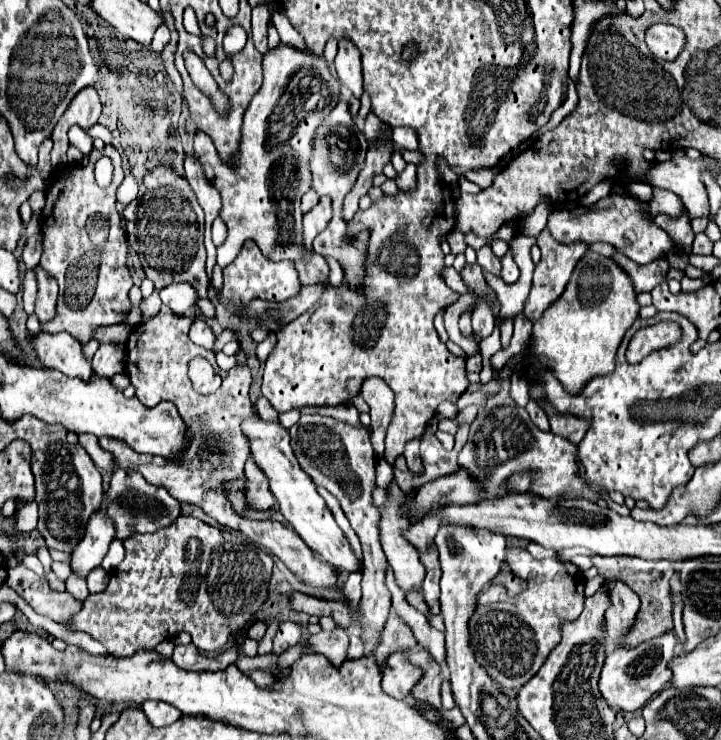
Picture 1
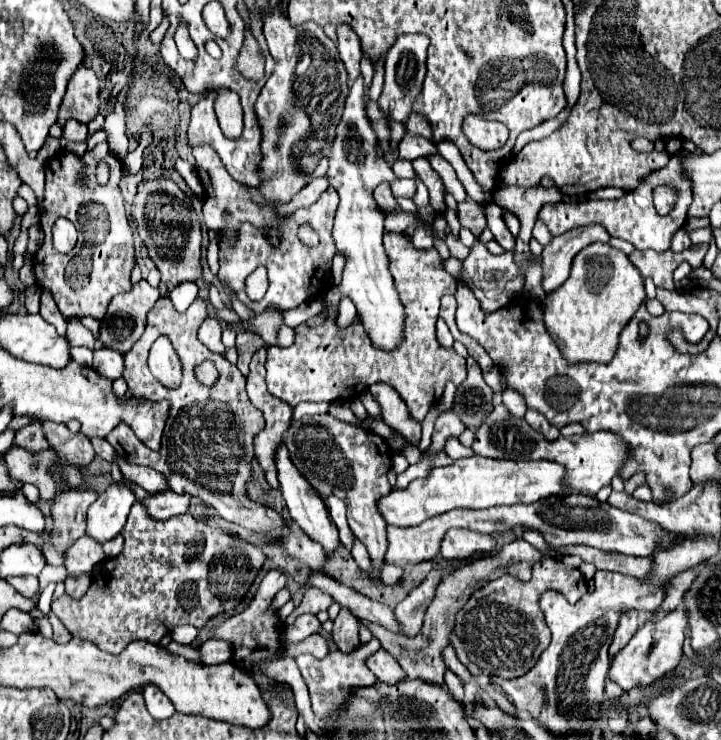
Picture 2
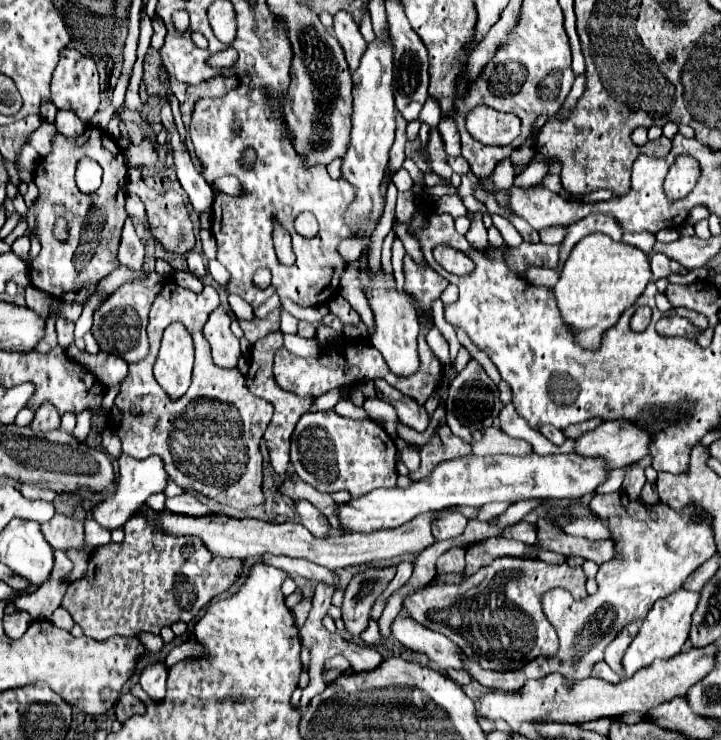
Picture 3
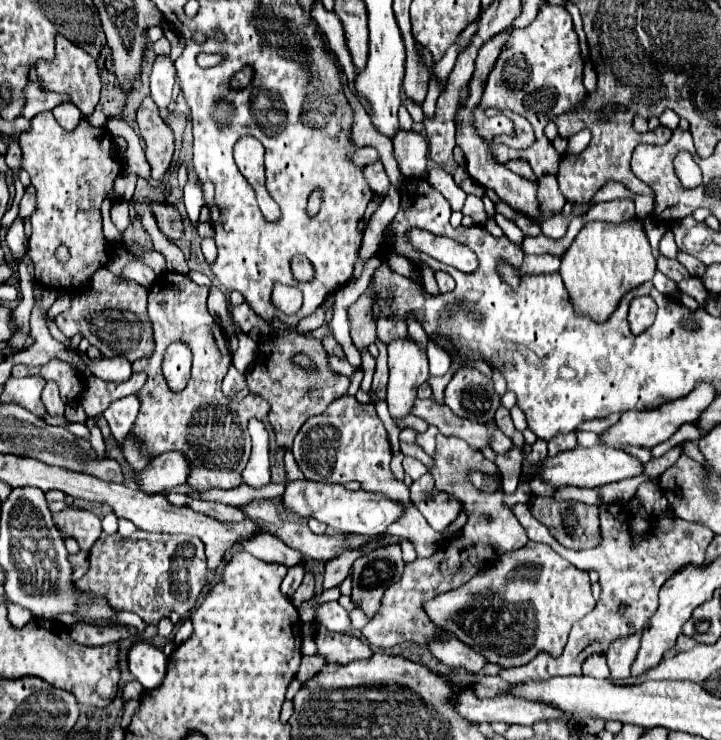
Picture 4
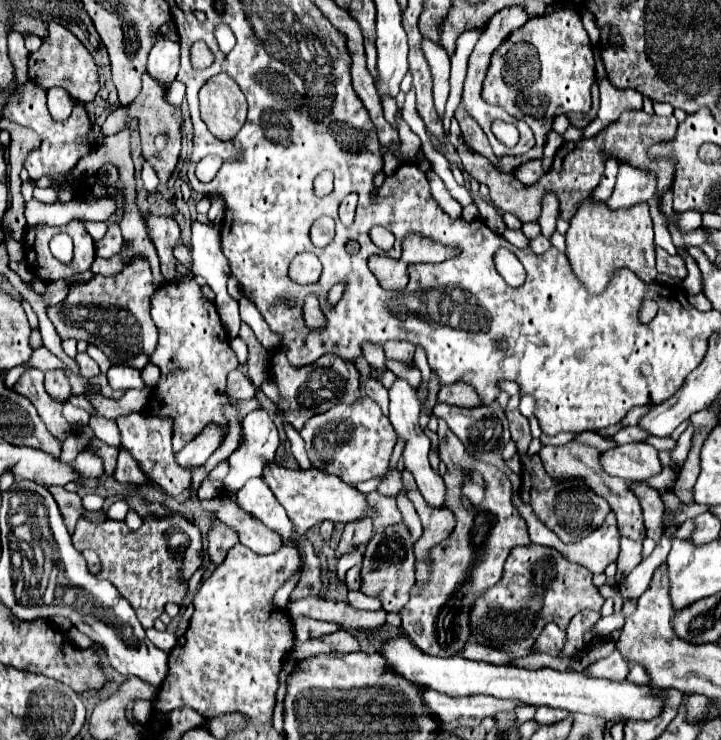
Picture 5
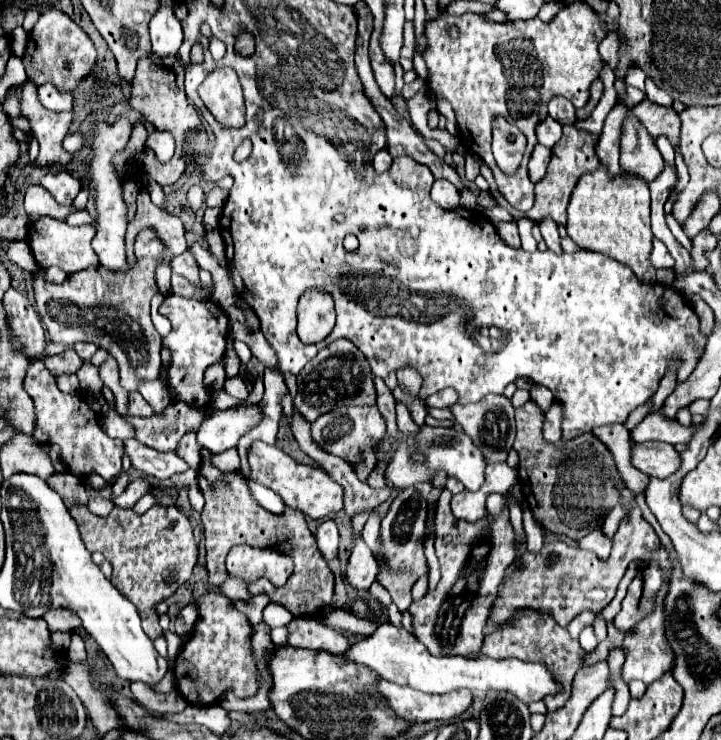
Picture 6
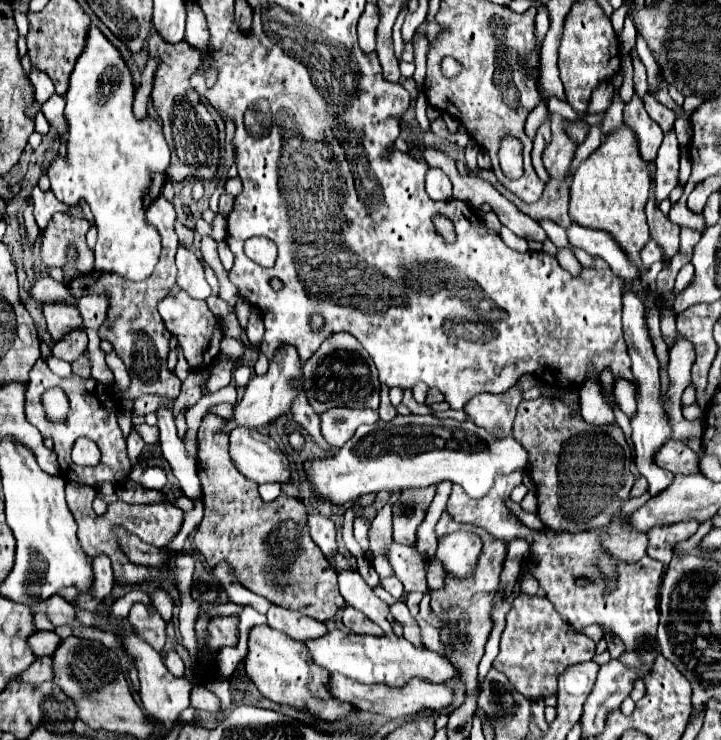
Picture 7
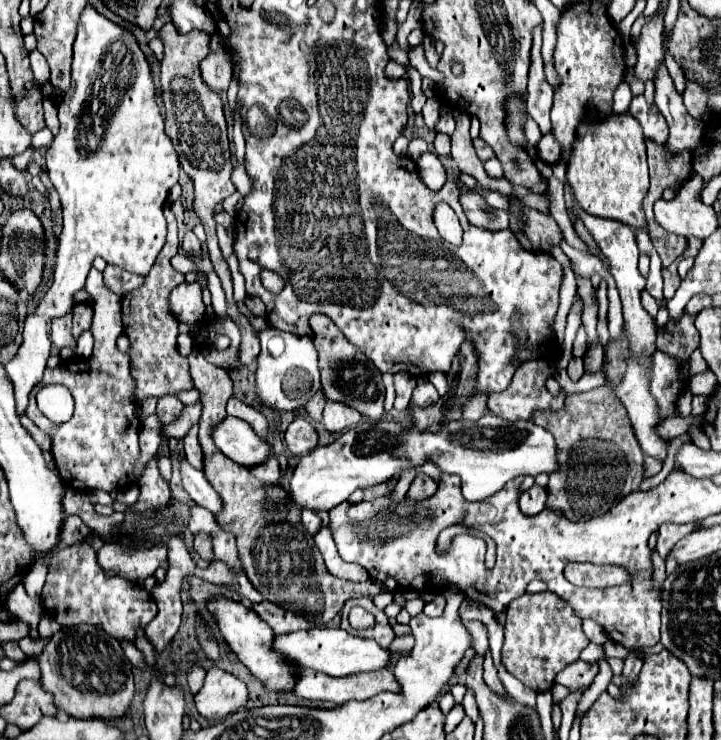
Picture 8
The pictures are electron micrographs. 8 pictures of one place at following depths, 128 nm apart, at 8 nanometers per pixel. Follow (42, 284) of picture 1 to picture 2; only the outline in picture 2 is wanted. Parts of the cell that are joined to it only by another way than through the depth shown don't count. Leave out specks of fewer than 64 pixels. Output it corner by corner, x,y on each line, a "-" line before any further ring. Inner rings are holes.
42,290
42,300
40,300
40,316
56,326
60,336
66,336
68,321
60,314
60,308
54,304
54,298
48,290

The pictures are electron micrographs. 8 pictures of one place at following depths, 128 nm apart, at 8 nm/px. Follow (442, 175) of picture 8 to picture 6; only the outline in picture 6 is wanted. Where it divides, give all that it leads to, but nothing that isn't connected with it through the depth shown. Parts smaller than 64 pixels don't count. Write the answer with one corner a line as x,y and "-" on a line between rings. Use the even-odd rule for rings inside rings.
434,180
432,184
432,200
436,204
440,204
442,208
458,208
458,202
460,202
460,194
456,190
456,186
448,184
448,180

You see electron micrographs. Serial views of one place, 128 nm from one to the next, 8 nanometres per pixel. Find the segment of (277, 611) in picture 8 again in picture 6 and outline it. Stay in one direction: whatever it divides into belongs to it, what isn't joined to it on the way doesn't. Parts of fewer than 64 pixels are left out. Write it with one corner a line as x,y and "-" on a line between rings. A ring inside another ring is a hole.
292,618
288,628
288,644
294,648
326,650
332,654
342,654
348,650
350,642
334,628
320,624
316,618

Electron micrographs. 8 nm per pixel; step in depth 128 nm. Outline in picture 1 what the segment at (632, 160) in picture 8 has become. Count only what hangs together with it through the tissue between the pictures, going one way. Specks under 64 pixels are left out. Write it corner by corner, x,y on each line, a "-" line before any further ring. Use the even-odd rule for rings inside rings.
586,252
576,264
572,272
572,280
568,282
568,288
562,292
556,304
552,304
552,308
548,308
548,312
544,312
544,316
534,322
530,352
538,356
542,364
554,370
556,378
564,384
568,392
576,394
590,378
610,374
614,370
616,350
626,330
636,320
638,310
640,310
640,304
636,300
636,290
632,290
630,276
612,258
596,254
596,252

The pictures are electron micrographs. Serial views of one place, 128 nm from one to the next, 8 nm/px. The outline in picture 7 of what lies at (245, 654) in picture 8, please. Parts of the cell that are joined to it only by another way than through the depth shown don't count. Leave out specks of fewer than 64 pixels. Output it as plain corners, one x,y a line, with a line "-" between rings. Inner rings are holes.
268,624
254,626
248,634
246,674
256,684
256,688
260,690
260,694
264,698
270,698
278,704
288,704
294,708
306,708
316,718
326,720
326,722
334,722
334,720
348,716
352,706
346,702
338,702
330,694
326,694
328,690
324,688
324,682
328,680
330,674
326,670
318,668
316,664
312,664
308,658
310,658
308,650
302,642
292,640
292,638
284,636
282,632
272,630

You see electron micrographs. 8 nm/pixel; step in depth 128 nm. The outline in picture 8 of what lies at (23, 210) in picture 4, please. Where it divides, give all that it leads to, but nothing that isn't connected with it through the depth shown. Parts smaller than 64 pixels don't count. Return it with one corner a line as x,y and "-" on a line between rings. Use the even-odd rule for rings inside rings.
90,4
84,8
78,22
72,62
72,86
58,104
58,118
60,132
46,152
46,170
62,200
64,228
58,236
60,248
58,264
54,268
54,282
46,296
40,300
36,312
26,318
24,342
18,354
6,364
6,372
14,382
18,414
26,410
28,394
42,380
51,355
52,343
46,324
52,318
72,314
74,294
84,288
88,268
92,268
92,260
96,256
102,256
108,264
116,264
122,270
134,274
150,272
166,240
164,204
168,200
170,188
178,182
178,176
182,172
178,152
164,132
164,118
156,102
156,86
146,54
142,52
136,36
130,30
108,20

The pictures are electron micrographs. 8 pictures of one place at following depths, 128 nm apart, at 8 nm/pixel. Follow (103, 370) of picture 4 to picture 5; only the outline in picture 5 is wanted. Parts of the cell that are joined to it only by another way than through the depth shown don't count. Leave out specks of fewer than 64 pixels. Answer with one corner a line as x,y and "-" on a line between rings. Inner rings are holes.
112,366
108,370
108,384
114,388
114,390
120,390
120,388
140,388
140,390
146,390
146,384
140,376
140,372
136,368
128,368
128,366

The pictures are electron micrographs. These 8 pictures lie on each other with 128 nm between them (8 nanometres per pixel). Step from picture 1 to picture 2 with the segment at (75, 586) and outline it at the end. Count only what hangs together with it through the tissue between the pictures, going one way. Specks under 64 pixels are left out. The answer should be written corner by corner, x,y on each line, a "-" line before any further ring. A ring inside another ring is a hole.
84,534
66,554
66,570
70,576
74,576
76,572
92,572
92,568
104,560
104,550
102,544
96,542
92,536

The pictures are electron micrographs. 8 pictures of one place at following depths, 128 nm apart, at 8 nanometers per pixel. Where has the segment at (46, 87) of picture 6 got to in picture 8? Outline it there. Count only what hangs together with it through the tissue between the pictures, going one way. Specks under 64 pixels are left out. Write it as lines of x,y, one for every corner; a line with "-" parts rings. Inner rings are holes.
32,50
30,52
30,62
32,62
32,72
34,72
34,78
44,84
48,78
50,78
50,70
48,70
48,64
46,60
42,58
42,54
38,50

